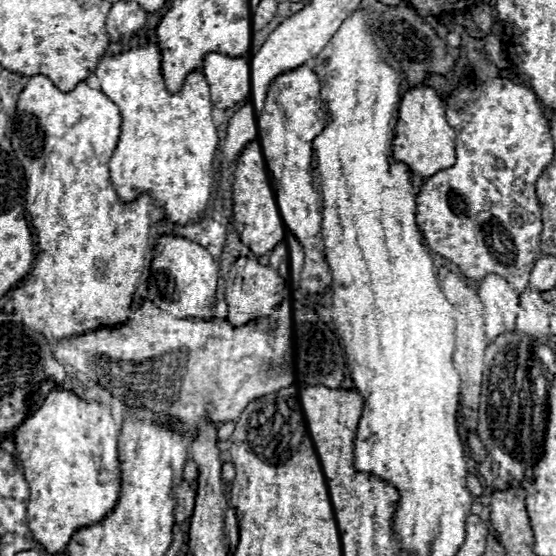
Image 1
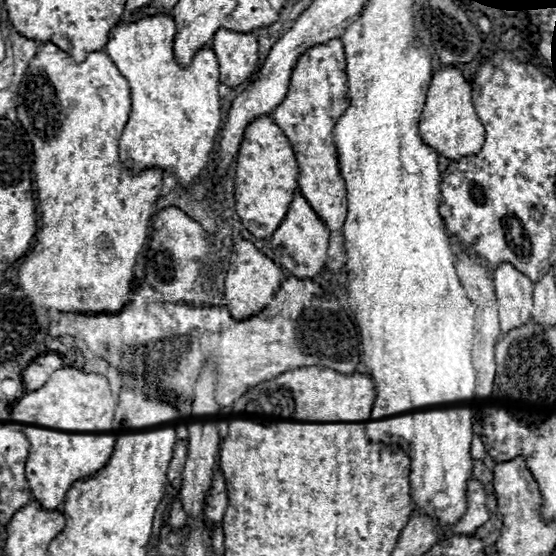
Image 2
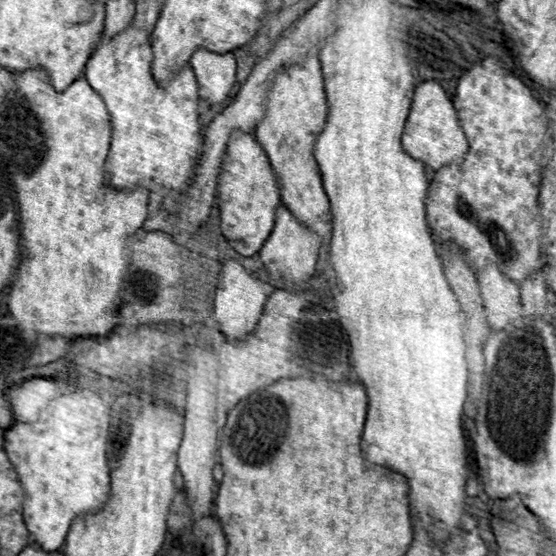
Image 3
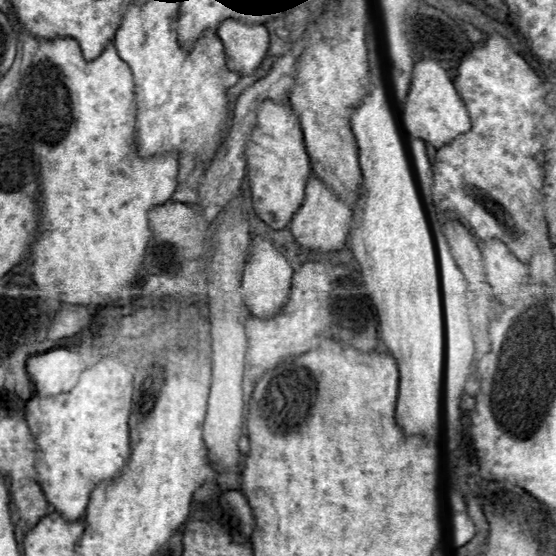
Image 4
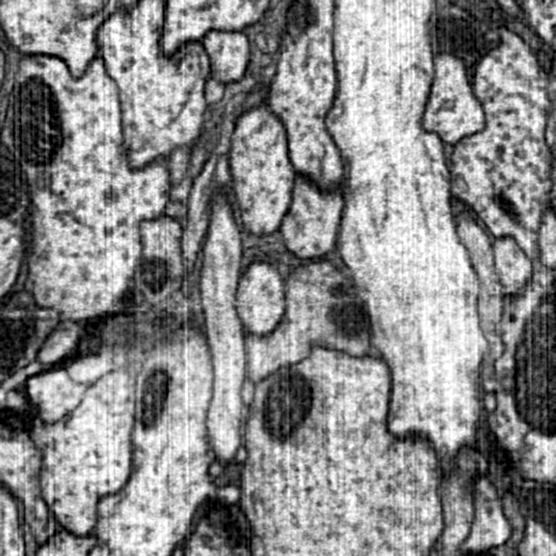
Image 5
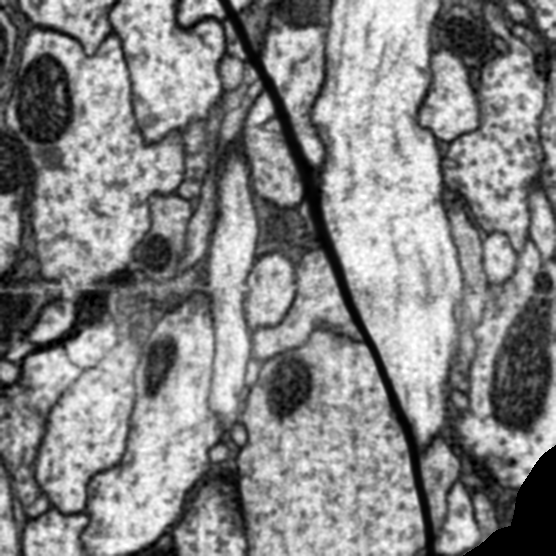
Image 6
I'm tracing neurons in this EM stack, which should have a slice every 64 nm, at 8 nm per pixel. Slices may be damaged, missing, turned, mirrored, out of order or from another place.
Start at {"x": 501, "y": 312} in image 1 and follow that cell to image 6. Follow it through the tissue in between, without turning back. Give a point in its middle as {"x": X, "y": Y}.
{"x": 500, "y": 260}

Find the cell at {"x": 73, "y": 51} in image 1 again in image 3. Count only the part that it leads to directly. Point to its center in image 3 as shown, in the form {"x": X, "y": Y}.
{"x": 21, "y": 30}

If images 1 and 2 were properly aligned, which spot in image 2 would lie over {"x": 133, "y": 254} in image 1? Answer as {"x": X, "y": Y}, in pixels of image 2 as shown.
{"x": 138, "y": 233}

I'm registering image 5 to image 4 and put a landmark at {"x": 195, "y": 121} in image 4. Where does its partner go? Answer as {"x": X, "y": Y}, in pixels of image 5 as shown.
{"x": 184, "y": 136}

